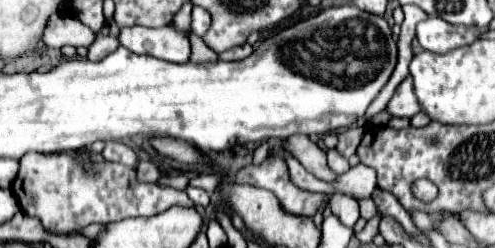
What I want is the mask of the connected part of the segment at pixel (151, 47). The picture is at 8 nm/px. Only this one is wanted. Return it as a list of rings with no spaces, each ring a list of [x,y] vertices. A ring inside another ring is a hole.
[[[173,26],[121,28],[119,42],[135,54],[149,54],[149,56],[155,56],[167,62],[175,62],[175,64],[187,62],[191,54],[189,38],[177,32]]]

